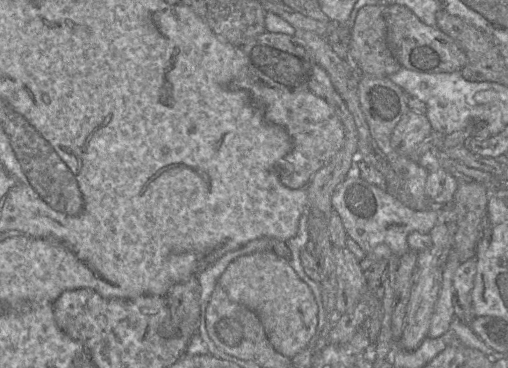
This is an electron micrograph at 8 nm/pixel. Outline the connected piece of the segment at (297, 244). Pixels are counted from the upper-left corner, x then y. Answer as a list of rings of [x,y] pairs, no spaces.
[[[307,207],[306,211],[302,213],[299,221],[299,228],[297,234],[286,242],[286,245],[291,251],[290,266],[296,272],[302,282],[304,282],[314,295],[315,302],[318,307],[318,318],[320,318],[320,325],[318,331],[322,331],[327,319],[327,313],[324,309],[323,300],[319,286],[311,280],[304,272],[300,254],[306,250],[310,240],[309,230],[307,226]]]

